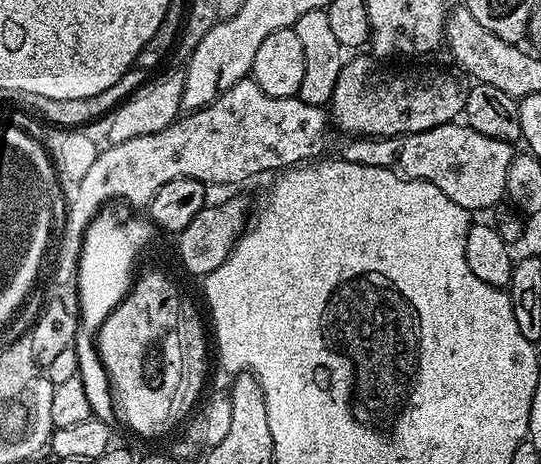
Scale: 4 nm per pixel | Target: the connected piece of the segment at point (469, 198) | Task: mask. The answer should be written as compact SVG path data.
M458 120L424 132L408 134L403 138L354 136L347 142L350 143L343 148L341 154L345 161L368 164L372 168L397 168L407 178L436 184L436 188L440 188L448 200L456 200L460 208L471 212L486 210L498 201L503 201L508 164L516 153L511 143L484 136Z

